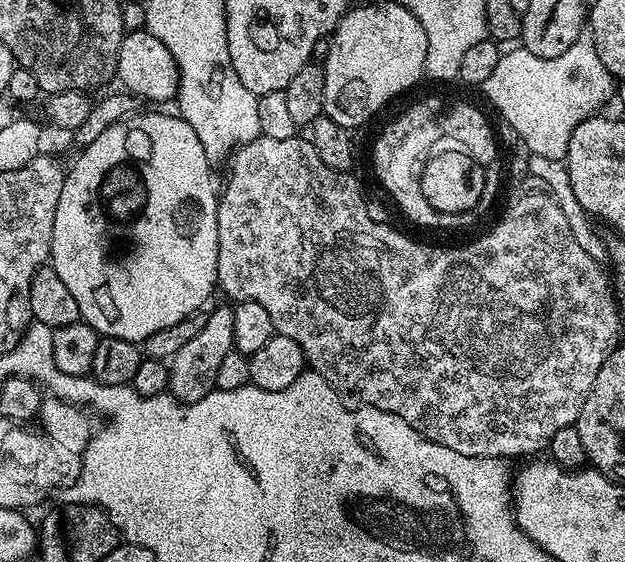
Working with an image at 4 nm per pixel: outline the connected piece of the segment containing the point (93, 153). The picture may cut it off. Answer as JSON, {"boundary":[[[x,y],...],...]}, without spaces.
{"boundary":[[[147,109],[142,113],[136,113],[123,120],[117,125],[109,125],[109,129],[105,129],[105,133],[101,133],[101,137],[94,139],[92,143],[86,144],[82,148],[83,151],[75,159],[75,164],[69,167],[69,170],[63,177],[63,188],[61,189],[61,201],[57,205],[57,217],[53,217],[53,241],[51,242],[51,257],[49,266],[57,273],[57,277],[61,277],[61,282],[69,288],[69,293],[73,293],[73,298],[77,300],[77,309],[79,310],[79,318],[82,322],[87,323],[95,331],[98,331],[103,337],[117,337],[124,339],[130,343],[142,344],[145,337],[149,337],[149,333],[157,333],[161,329],[167,328],[169,325],[177,325],[177,321],[181,321],[181,317],[189,317],[189,313],[200,310],[204,306],[203,302],[210,297],[214,291],[217,291],[217,284],[219,282],[219,274],[217,273],[217,249],[219,242],[217,241],[217,209],[219,208],[220,196],[217,194],[217,183],[211,180],[211,171],[213,171],[213,164],[205,157],[205,149],[201,145],[201,141],[197,141],[197,133],[193,133],[193,125],[189,125],[178,114],[162,115],[162,110]]]}

